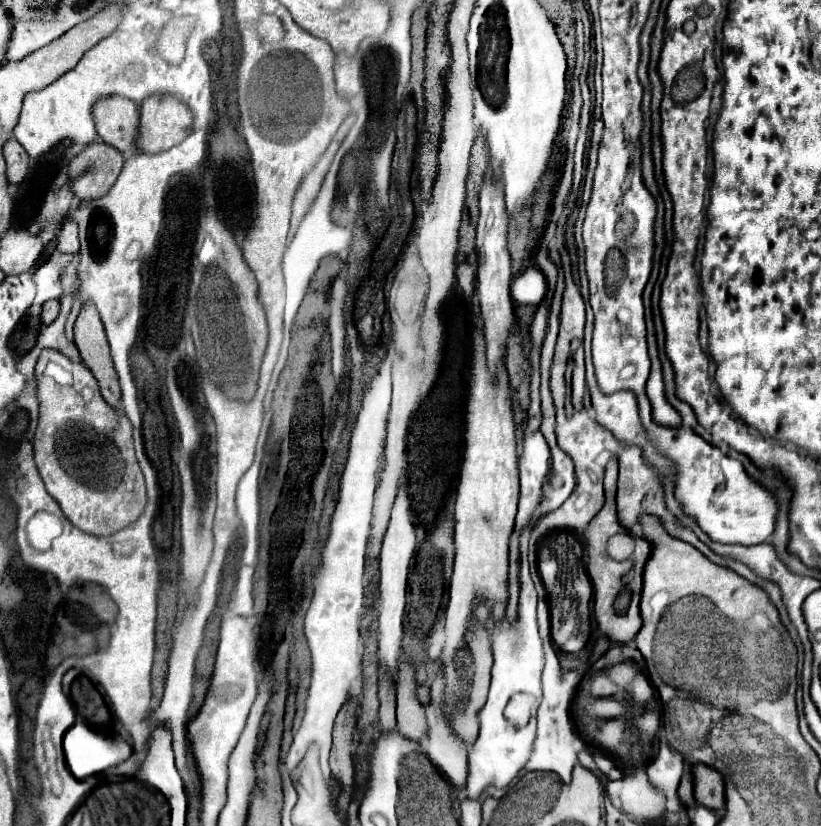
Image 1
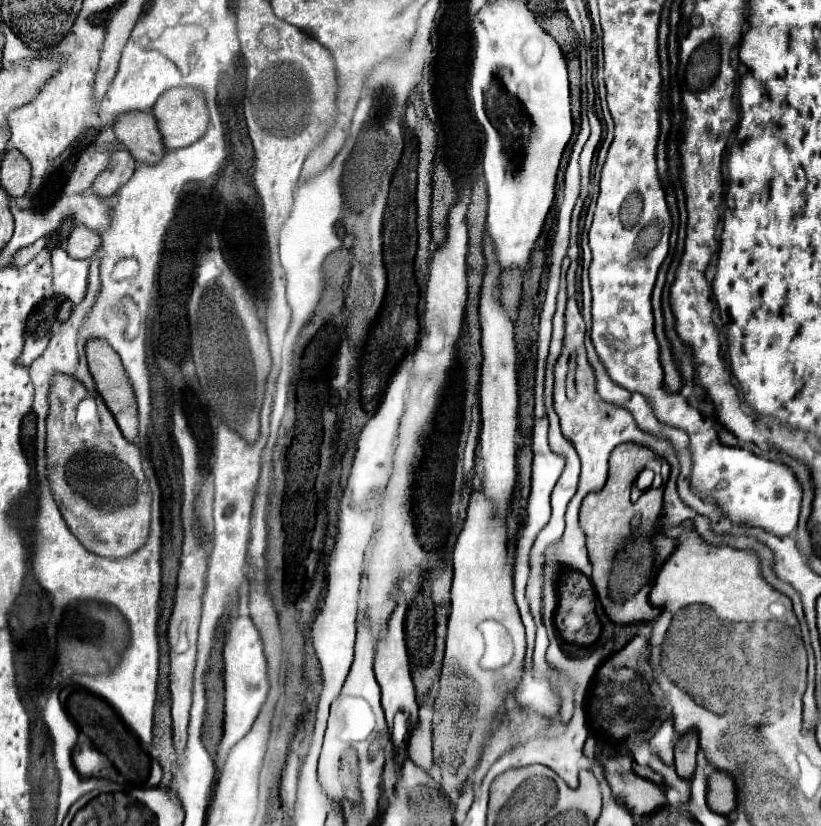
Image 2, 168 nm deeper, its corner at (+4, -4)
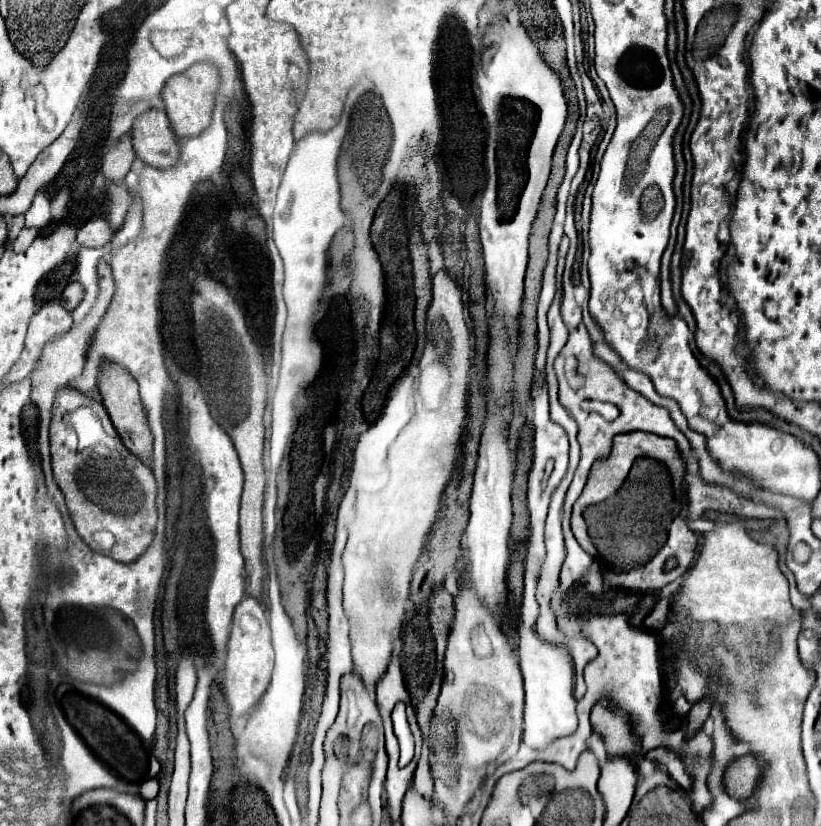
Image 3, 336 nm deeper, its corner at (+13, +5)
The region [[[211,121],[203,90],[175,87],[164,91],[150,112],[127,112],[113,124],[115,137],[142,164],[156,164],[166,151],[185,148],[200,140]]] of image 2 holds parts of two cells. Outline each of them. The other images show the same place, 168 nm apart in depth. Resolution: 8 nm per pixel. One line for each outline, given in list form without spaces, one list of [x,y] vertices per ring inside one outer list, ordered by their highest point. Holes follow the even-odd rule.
[[[175,87],[164,91],[151,111],[156,117],[167,151],[185,148],[200,140],[211,121],[203,90],[191,87]]]
[[[127,112],[113,124],[115,137],[142,164],[156,164],[166,154],[156,117],[150,112]]]

